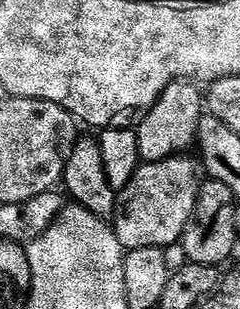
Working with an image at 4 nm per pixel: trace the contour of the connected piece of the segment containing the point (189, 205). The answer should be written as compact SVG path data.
M178 157L153 165L140 164L133 180L118 190L113 228L124 251L145 247L166 250L167 245L182 238L199 193L195 169L183 160L187 159Z

